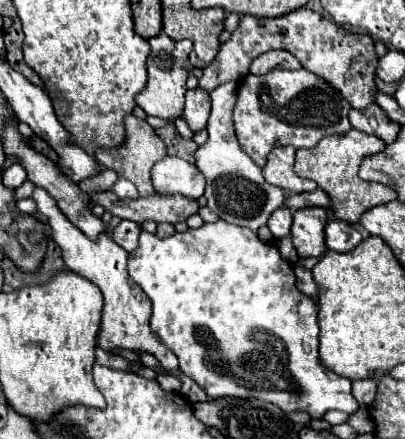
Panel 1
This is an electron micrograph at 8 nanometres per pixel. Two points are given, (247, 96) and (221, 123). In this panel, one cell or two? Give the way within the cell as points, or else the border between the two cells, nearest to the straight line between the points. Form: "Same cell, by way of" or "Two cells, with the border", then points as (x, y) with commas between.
Two cells, with the border (238, 83), (236, 102), (232, 115), (237, 142), (239, 142), (241, 150), (262, 169)

